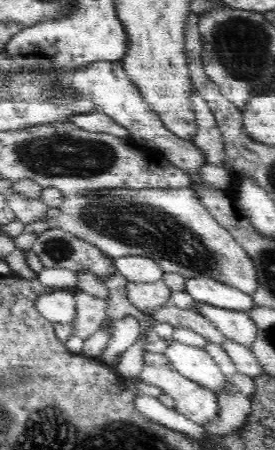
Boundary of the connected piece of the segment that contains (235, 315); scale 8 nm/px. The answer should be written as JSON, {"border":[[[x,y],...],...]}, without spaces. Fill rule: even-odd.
{"border":[[[196,301],[196,310],[210,320],[224,338],[243,344],[250,350],[253,348],[259,330],[246,311],[227,310],[201,301]]]}

